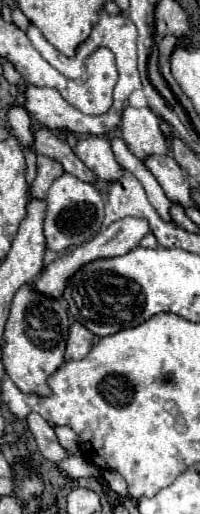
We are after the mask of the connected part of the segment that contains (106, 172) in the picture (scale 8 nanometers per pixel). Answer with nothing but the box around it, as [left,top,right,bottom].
[74,137,124,181]

